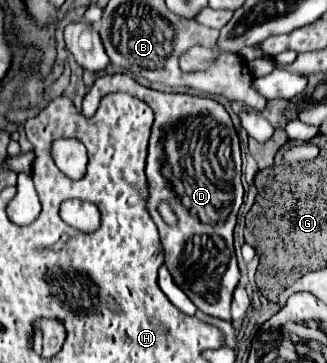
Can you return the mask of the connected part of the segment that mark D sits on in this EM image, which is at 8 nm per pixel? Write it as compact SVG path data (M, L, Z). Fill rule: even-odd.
M105 75L99 77L95 81L95 85L91 87L91 91L85 95L83 99L83 115L85 117L93 117L99 101L103 99L103 95L109 95L113 91L121 91L121 93L129 93L133 97L139 97L141 101L145 101L153 113L155 113L155 121L151 125L151 139L149 139L149 155L147 155L147 181L149 181L149 201L147 201L147 209L155 221L155 225L159 227L161 233L161 243L163 243L163 251L165 251L165 267L169 269L173 281L185 291L185 295L195 303L197 309L201 309L207 315L213 317L225 317L225 321L231 321L231 313L229 313L229 305L231 305L231 297L233 297L233 289L239 283L239 267L237 267L237 257L235 257L235 249L233 249L233 229L237 223L237 213L239 207L243 203L243 185L241 185L241 151L239 151L239 137L237 131L231 123L231 117L227 115L227 111L223 109L223 105L219 105L213 99L207 97L193 97L193 95L181 95L181 93L161 93L161 91L153 91L147 89L139 83L135 83L129 75ZM187 117L201 117L201 121L209 119L213 123L213 127L217 125L217 133L219 133L219 125L223 123L223 137L219 137L221 141L215 143L215 131L209 131L209 141L215 145L215 153L213 153L213 167L209 165L207 155L205 157L205 165L197 167L189 165L185 167L185 175L187 177L179 177L179 173L171 173L171 167L167 167L167 153L165 153L165 137L167 137L167 127L173 127L175 123L183 123L183 119ZM167 201L173 209L173 213L177 215L177 225L167 225L163 221L163 217L159 215L157 207L159 203Z

